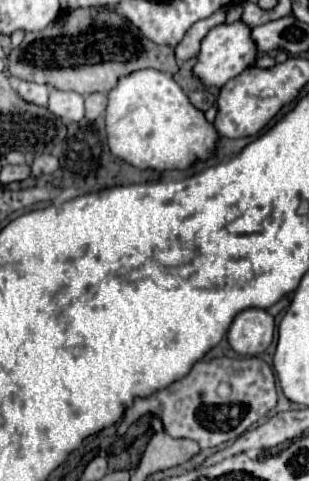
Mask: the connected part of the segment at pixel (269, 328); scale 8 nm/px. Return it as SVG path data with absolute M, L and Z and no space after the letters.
M247 308L239 312L229 328L229 344L237 354L257 356L273 342L275 320L271 314L259 308Z

